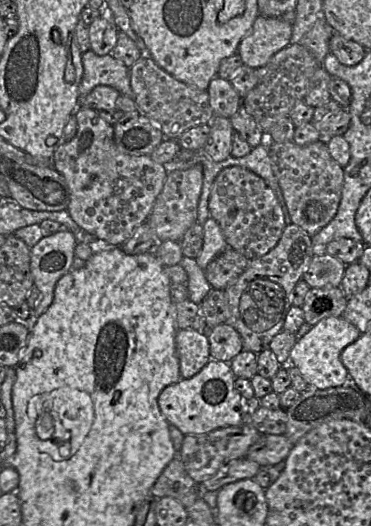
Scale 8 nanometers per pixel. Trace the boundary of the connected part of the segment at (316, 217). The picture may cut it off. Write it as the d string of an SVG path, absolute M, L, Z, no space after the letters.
M293 140L268 147L272 168L278 179L292 221L312 236L335 217L341 200L344 168L330 155L324 141L298 145Z

